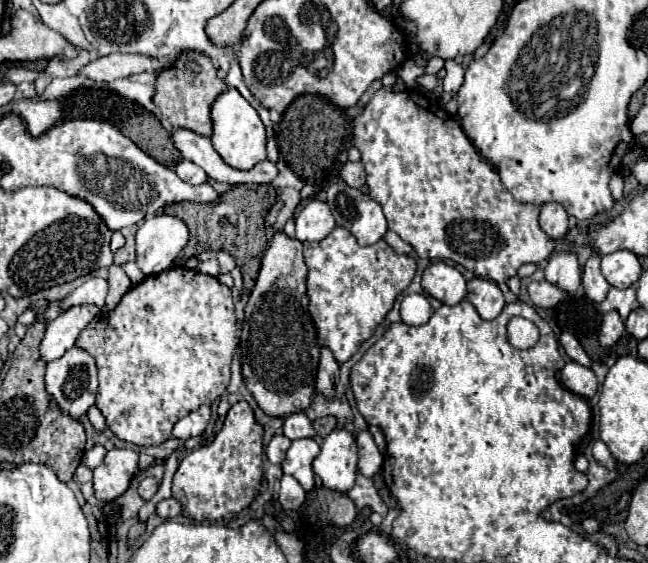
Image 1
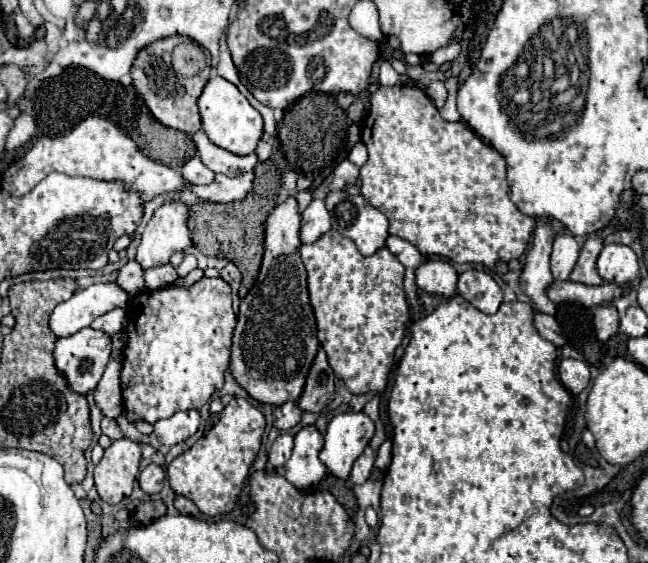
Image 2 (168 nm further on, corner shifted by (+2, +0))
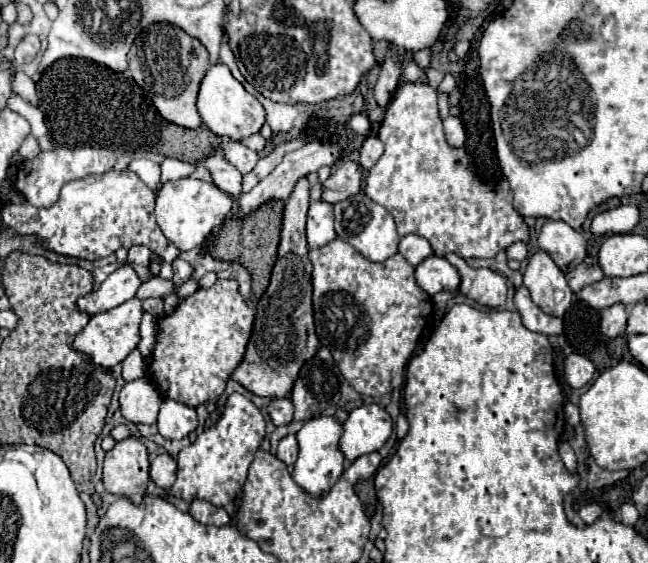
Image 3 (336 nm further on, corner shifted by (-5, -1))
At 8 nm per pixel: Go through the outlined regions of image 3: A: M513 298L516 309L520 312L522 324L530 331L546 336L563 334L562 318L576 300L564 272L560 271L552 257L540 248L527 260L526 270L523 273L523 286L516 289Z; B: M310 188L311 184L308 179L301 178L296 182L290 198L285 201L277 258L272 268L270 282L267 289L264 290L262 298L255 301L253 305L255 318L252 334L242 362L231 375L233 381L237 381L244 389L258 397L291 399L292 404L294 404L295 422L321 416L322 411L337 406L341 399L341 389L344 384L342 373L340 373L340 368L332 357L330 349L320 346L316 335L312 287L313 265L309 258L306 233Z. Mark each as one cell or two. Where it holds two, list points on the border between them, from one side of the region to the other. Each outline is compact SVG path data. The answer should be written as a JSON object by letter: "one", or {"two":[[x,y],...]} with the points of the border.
{"A":{"two":[[523,285],[529,292],[529,296],[547,314],[561,319]]},"B":{"two":[[321,346],[299,369],[291,388],[290,397]]}}

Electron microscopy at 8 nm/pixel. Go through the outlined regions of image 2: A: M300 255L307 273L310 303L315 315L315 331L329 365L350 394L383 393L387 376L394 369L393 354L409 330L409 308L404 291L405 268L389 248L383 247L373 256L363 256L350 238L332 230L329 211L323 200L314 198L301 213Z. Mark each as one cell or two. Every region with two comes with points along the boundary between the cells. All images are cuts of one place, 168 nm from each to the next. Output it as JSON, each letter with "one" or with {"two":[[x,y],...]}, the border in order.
{"A":{"two":[[331,229],[314,241],[302,244]]}}

